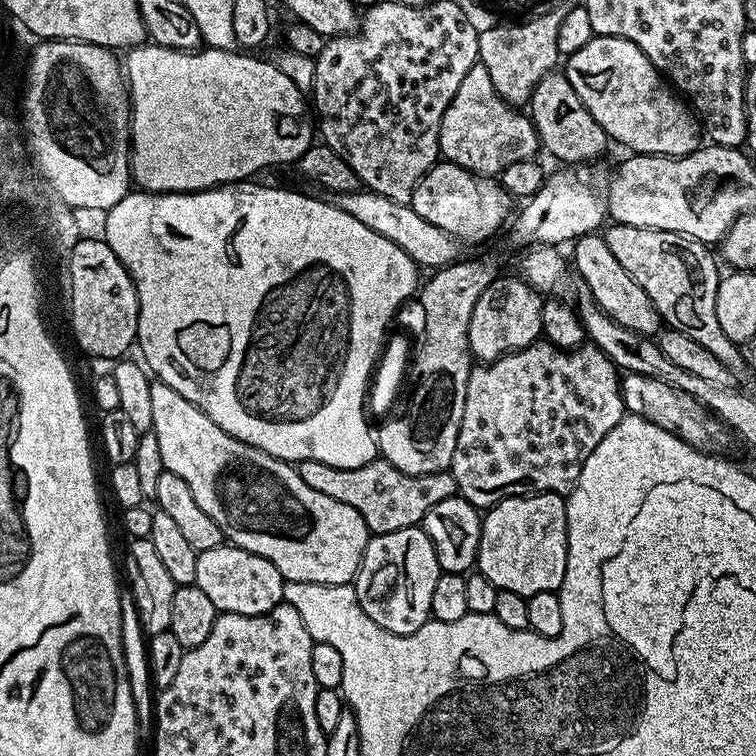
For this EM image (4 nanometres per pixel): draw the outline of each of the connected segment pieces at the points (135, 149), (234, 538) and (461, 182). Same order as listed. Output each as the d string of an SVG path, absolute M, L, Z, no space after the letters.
M151 42L131 49L127 56L126 79L128 95L132 98L132 179L137 189L145 192L205 192L207 188L219 188L221 184L244 182L255 177L252 175L259 168L272 168L275 164L295 165L301 154L314 143L314 124L308 121L310 108L304 105L305 93L300 92L298 86L294 86L294 82L290 82L290 78L286 78L286 74L282 74L271 59L259 60L256 54L209 47L195 52L179 52L173 48L160 48Z
M152 380L150 402L154 406L151 432L158 438L165 469L178 474L178 478L190 486L194 502L198 502L198 506L202 506L202 510L206 510L206 514L218 522L225 541L231 547L241 548L274 562L285 581L311 584L352 584L355 581L370 533L362 514L358 514L354 506L346 506L346 502L318 494L318 490L302 482L289 461L274 458L226 434L226 430L222 430L222 426L214 426L214 422L210 422L210 418L206 418L198 406L186 402L178 390L160 380Z
M437 162L431 170L419 180L412 191L412 209L426 222L446 230L458 242L480 240L483 236L492 236L509 219L513 211L513 197L508 195L499 182L486 176L476 176L457 164Z

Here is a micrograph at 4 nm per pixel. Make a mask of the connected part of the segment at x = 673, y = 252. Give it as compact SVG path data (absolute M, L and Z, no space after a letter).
M609 223L602 235L606 246L610 246L610 254L646 290L646 298L654 302L661 321L671 331L686 334L686 338L694 338L698 346L710 350L714 358L733 377L745 375L744 359L740 353L740 345L730 342L718 322L718 314L714 314L714 302L718 299L718 282L722 275L716 269L718 260L710 253L709 245L693 240L691 236L683 236L677 232L666 230L650 230L642 226L626 226Z

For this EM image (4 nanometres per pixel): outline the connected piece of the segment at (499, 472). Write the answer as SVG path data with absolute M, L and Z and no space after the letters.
M537 342L525 348L519 348L517 352L508 352L497 360L477 363L473 367L470 382L466 386L466 406L462 414L462 426L458 430L458 446L454 446L454 458L450 469L456 480L457 493L469 500L475 508L487 510L493 504L511 496L533 496L535 492L561 494L571 492L582 474L582 466L586 458L594 454L594 446L598 446L598 442L602 442L602 438L606 438L606 434L610 434L610 430L614 430L614 426L618 426L620 419L626 415L620 393L621 379L621 373L616 365L610 362L610 358L606 358L606 354L602 354L602 350L598 350L590 342L571 350L559 348L547 342Z

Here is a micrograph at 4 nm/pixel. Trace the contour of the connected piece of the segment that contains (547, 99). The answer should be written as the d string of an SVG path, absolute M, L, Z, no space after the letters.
M553 70L538 82L530 101L530 119L536 126L543 151L549 152L554 159L565 165L588 164L595 156L600 156L610 145L610 139L602 126L595 121L594 115L575 93L565 73Z

